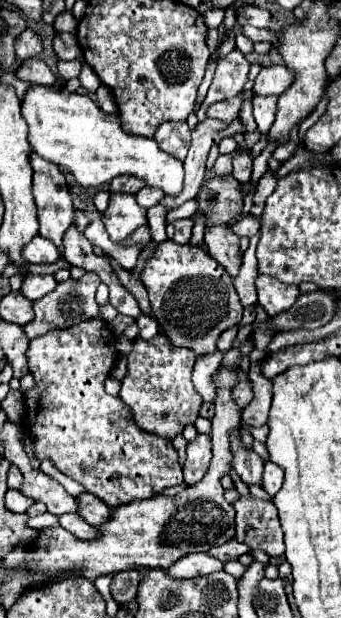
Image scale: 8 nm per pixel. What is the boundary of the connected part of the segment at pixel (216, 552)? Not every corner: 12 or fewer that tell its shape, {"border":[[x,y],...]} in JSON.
{"border":[[231,539],[207,553],[219,561],[233,561],[247,553],[247,545]]}

